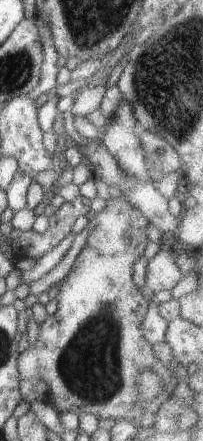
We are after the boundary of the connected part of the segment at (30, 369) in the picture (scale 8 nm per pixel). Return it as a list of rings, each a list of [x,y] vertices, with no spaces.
[[[110,198],[106,200],[106,206],[98,213],[95,214],[94,218],[88,222],[86,229],[88,230],[87,242],[80,254],[76,257],[75,263],[72,267],[71,272],[63,280],[56,301],[58,302],[56,313],[52,316],[47,316],[44,323],[40,325],[40,332],[38,334],[38,340],[34,346],[29,346],[23,354],[20,354],[16,360],[19,373],[22,379],[30,378],[33,382],[38,377],[44,382],[52,394],[51,406],[55,407],[57,411],[72,412],[72,414],[80,415],[88,412],[88,414],[95,414],[98,419],[105,418],[120,418],[120,410],[128,410],[128,406],[132,406],[134,409],[135,405],[135,393],[136,393],[136,378],[144,372],[144,370],[152,370],[156,372],[162,378],[164,382],[164,396],[166,398],[172,397],[174,394],[181,392],[183,373],[179,370],[176,365],[171,367],[170,364],[164,364],[152,351],[152,345],[148,342],[147,338],[143,333],[143,322],[148,312],[148,301],[142,292],[139,291],[138,286],[132,279],[132,273],[134,272],[134,263],[144,254],[149,238],[147,228],[149,226],[148,220],[145,216],[142,216],[136,208],[132,208],[132,205],[124,198]]]

